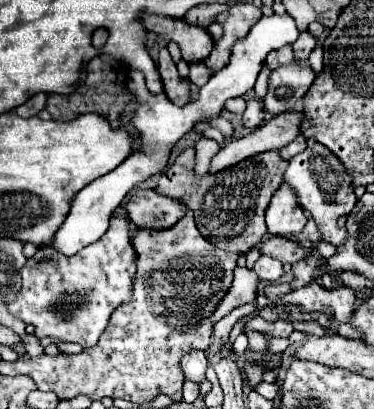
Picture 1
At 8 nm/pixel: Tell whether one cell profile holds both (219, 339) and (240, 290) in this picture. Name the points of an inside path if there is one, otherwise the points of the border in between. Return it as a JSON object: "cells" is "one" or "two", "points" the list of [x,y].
{"cells":"two","points":[[214,323],[218,323],[233,309],[256,300]]}

